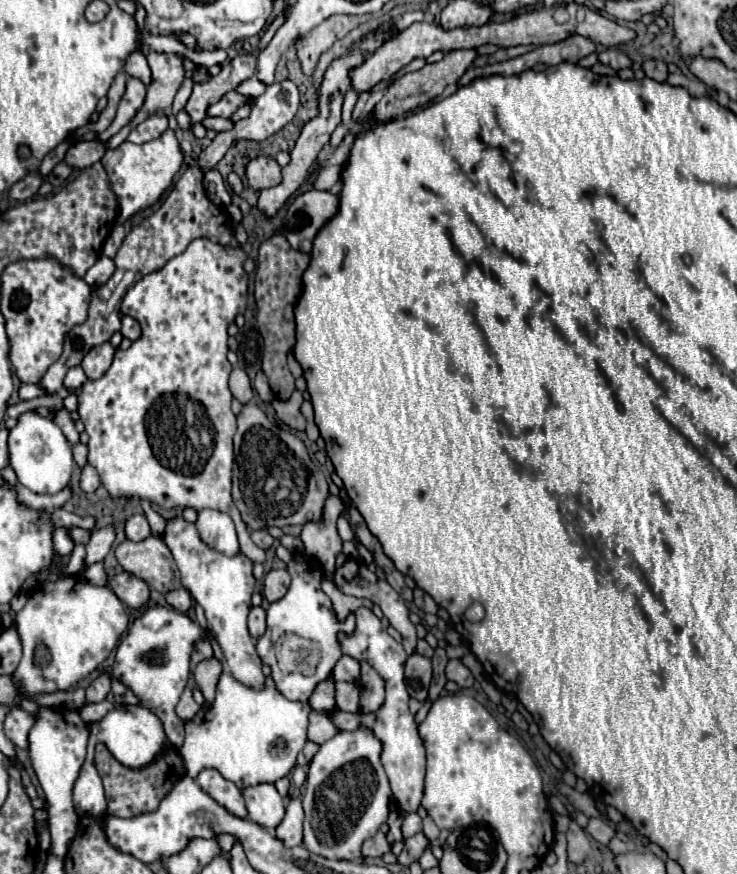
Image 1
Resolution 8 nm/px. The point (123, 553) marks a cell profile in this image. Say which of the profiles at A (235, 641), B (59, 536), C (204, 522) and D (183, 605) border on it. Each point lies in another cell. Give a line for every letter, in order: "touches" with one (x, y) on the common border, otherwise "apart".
A: touches (173, 559)
B: apart
C: apart
D: touches (173, 589)

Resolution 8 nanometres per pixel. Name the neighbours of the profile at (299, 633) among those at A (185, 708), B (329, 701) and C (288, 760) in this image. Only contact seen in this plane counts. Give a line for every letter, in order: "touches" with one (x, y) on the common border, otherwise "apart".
A: apart
B: touches (315, 686)
C: touches (283, 694)

